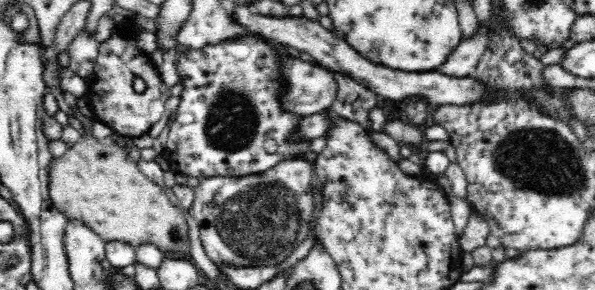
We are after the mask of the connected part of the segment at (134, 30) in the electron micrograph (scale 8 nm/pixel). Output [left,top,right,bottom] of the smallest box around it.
[84,20,171,139]

